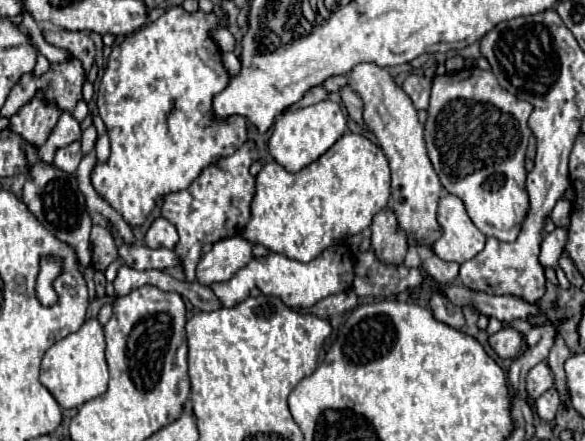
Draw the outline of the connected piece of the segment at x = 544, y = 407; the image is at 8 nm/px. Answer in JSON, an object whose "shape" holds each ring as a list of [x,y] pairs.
{"shape":[[[556,388],[546,390],[546,392],[534,402],[534,406],[536,406],[536,412],[538,412],[538,416],[540,416],[542,420],[552,422],[554,416],[556,416],[556,412],[558,412],[558,408],[560,408],[560,396],[558,396]]]}

